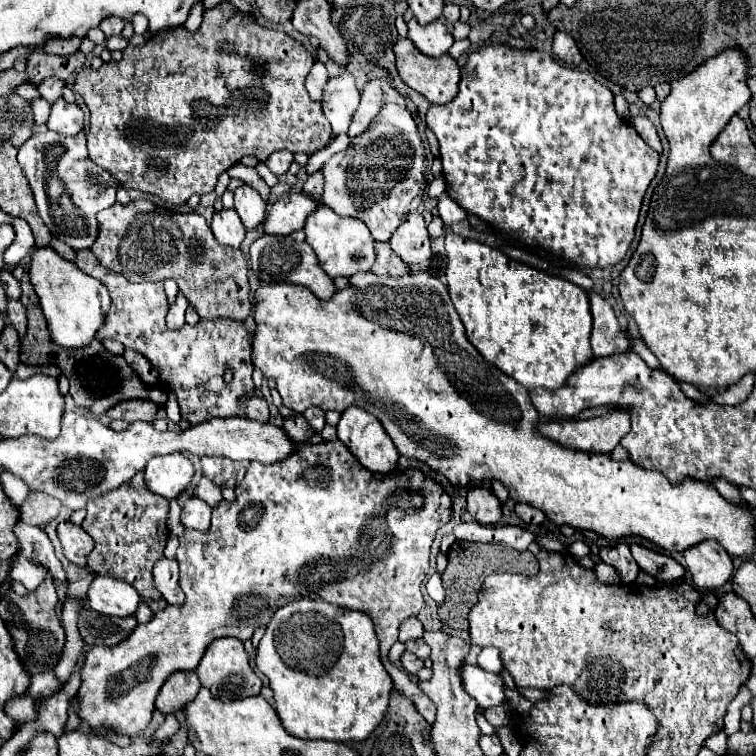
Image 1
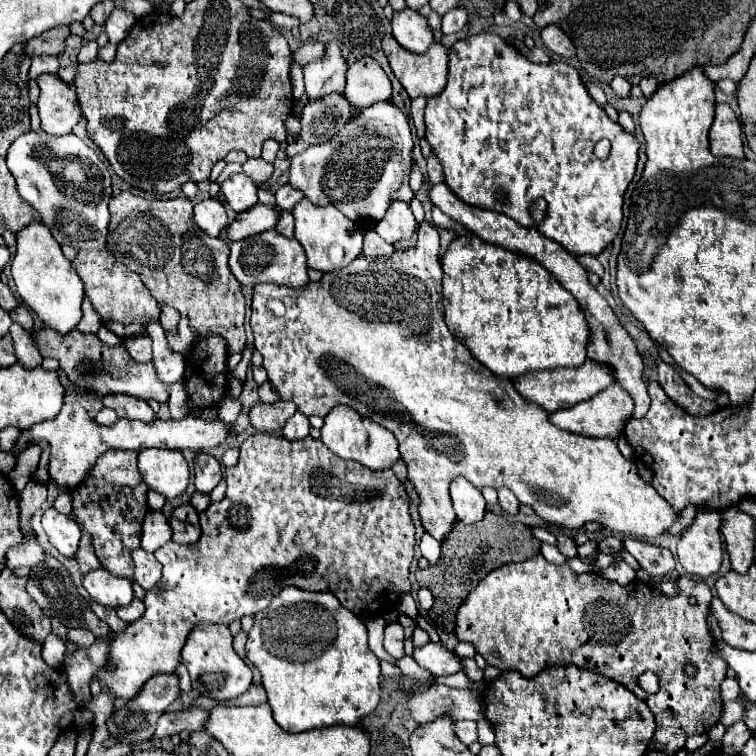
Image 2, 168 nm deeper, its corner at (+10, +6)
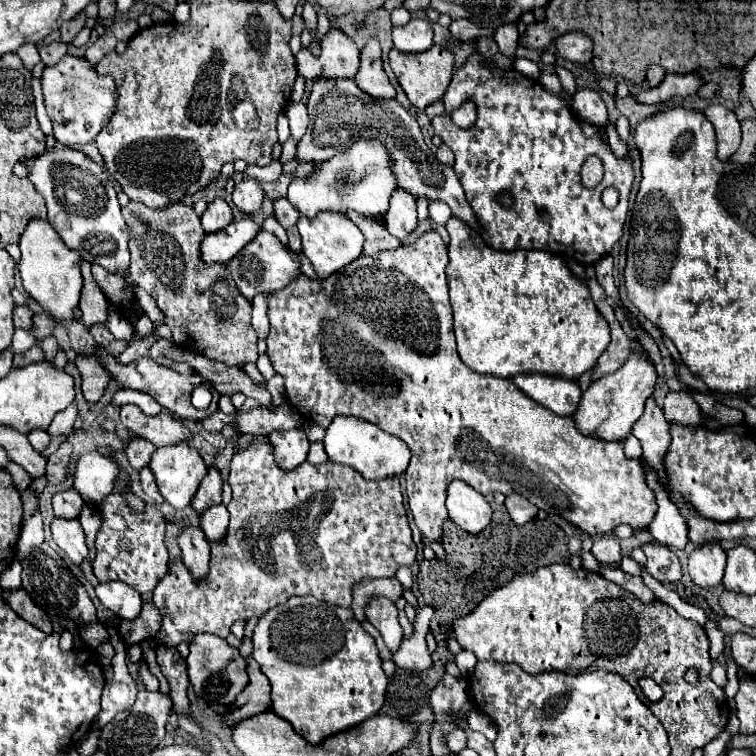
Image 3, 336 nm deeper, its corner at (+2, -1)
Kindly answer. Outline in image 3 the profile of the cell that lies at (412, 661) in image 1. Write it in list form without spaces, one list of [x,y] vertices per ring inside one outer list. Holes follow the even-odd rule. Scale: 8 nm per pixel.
[[[378,598],[370,602],[370,606],[366,608],[366,616],[368,616],[368,622],[374,624],[378,632],[382,634],[388,650],[396,652],[404,640],[404,632],[398,622],[396,606],[386,598]]]

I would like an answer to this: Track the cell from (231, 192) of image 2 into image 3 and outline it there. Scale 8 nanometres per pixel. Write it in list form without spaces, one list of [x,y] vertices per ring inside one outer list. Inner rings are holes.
[[[246,178],[240,184],[236,184],[236,188],[232,192],[232,202],[244,214],[258,212],[262,206],[262,198],[264,198],[262,186],[260,186],[260,182],[256,182],[252,178]]]

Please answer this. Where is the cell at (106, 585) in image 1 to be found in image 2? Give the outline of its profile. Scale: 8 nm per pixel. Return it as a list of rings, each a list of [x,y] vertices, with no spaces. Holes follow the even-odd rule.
[[[102,567],[96,569],[96,571],[90,571],[84,577],[82,585],[92,595],[92,599],[96,603],[106,605],[106,607],[116,609],[116,607],[128,605],[134,599],[132,581],[128,581],[126,577],[116,577]]]

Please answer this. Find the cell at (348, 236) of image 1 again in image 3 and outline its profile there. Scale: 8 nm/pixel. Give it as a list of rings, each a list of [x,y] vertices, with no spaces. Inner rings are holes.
[[[320,212],[314,218],[300,216],[298,232],[302,236],[302,254],[312,262],[318,278],[328,278],[330,274],[342,270],[362,254],[364,236],[358,230],[358,226],[344,214]]]

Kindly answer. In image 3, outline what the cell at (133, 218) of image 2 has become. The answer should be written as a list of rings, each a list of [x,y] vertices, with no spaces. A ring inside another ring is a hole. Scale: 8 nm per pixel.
[[[128,202],[128,206],[122,208],[122,216],[128,224],[130,240],[128,248],[132,254],[128,272],[140,284],[158,304],[158,308],[166,314],[166,326],[172,330],[174,344],[186,350],[200,352],[212,360],[220,360],[228,366],[236,366],[240,362],[256,362],[256,334],[250,324],[252,304],[244,300],[242,292],[236,288],[236,282],[232,280],[232,274],[228,272],[226,264],[206,264],[200,256],[204,230],[200,226],[200,216],[194,212],[192,206],[186,206],[184,202],[170,204],[168,208],[152,210],[144,206],[142,202]]]

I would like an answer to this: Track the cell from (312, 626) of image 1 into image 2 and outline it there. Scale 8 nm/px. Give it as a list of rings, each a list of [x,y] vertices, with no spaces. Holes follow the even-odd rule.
[[[294,585],[284,587],[268,609],[254,615],[246,655],[260,671],[274,719],[286,733],[302,733],[340,723],[356,725],[380,701],[380,665],[378,657],[368,649],[366,625],[352,611],[344,609],[332,593],[310,593]]]

